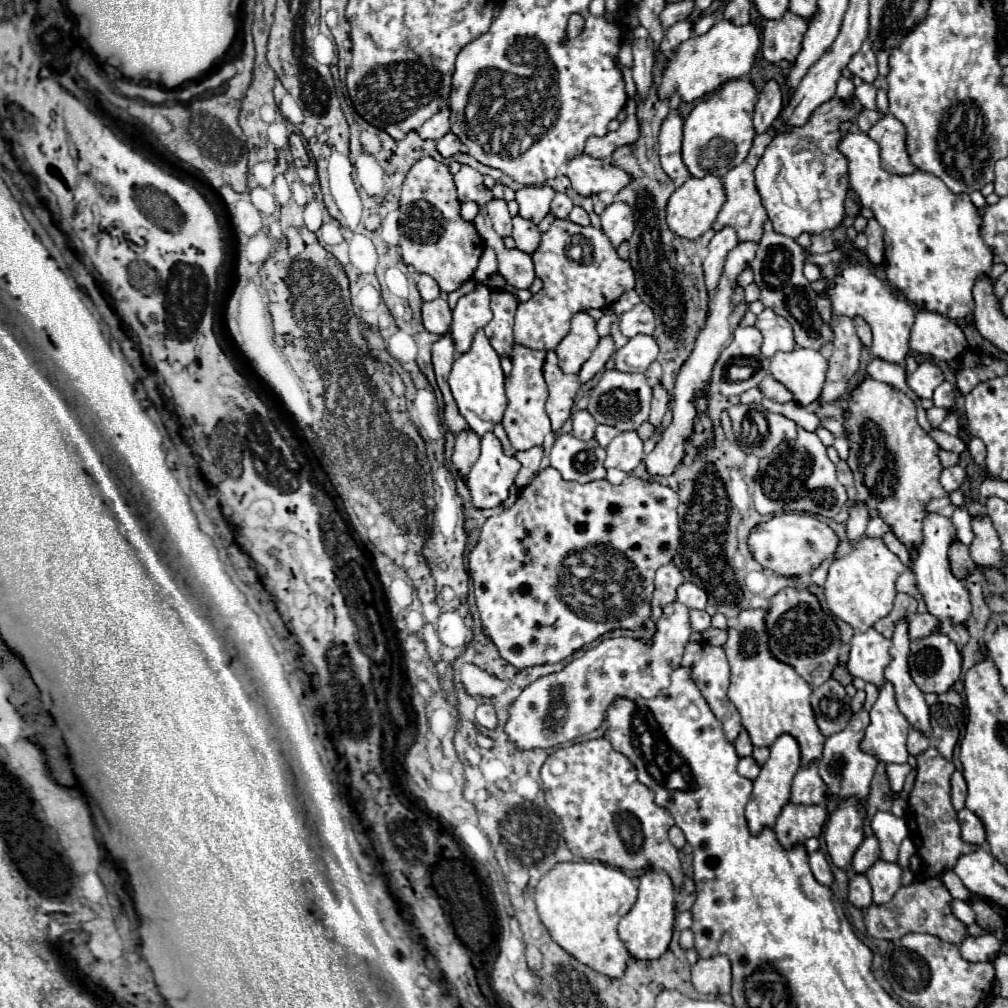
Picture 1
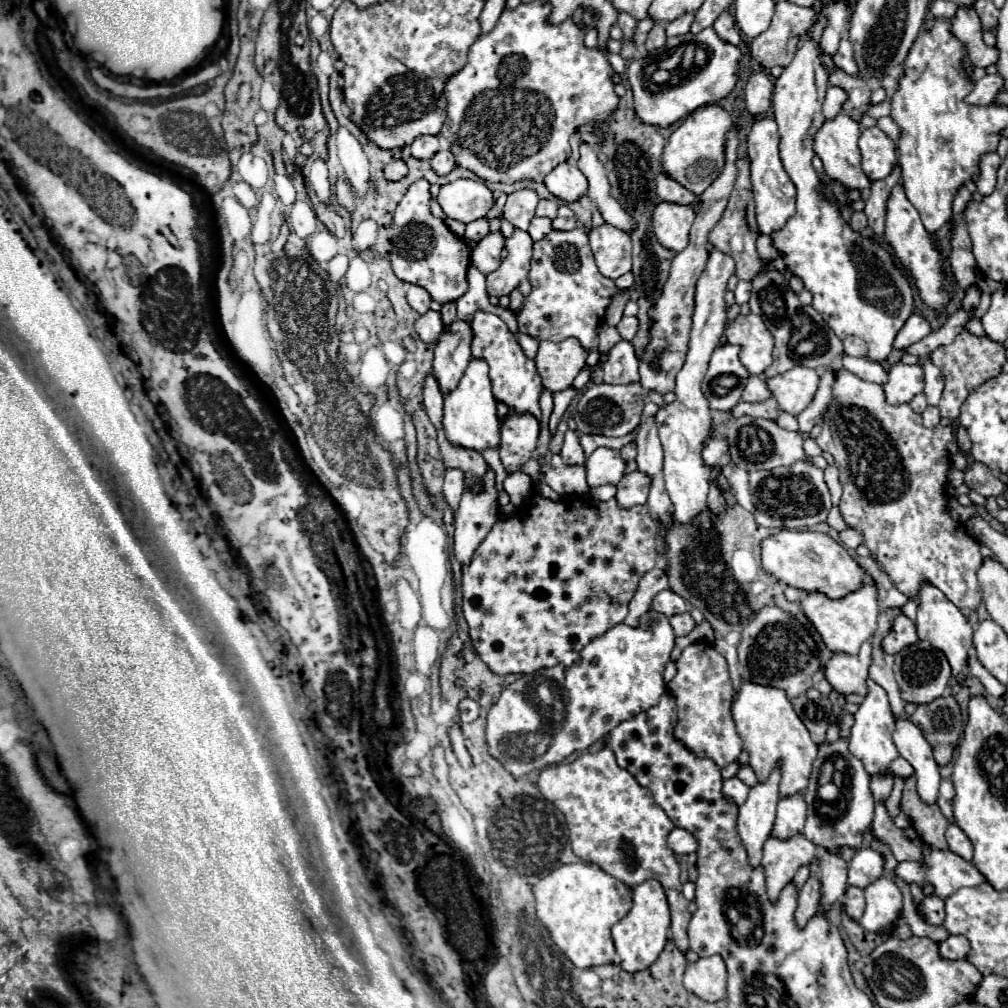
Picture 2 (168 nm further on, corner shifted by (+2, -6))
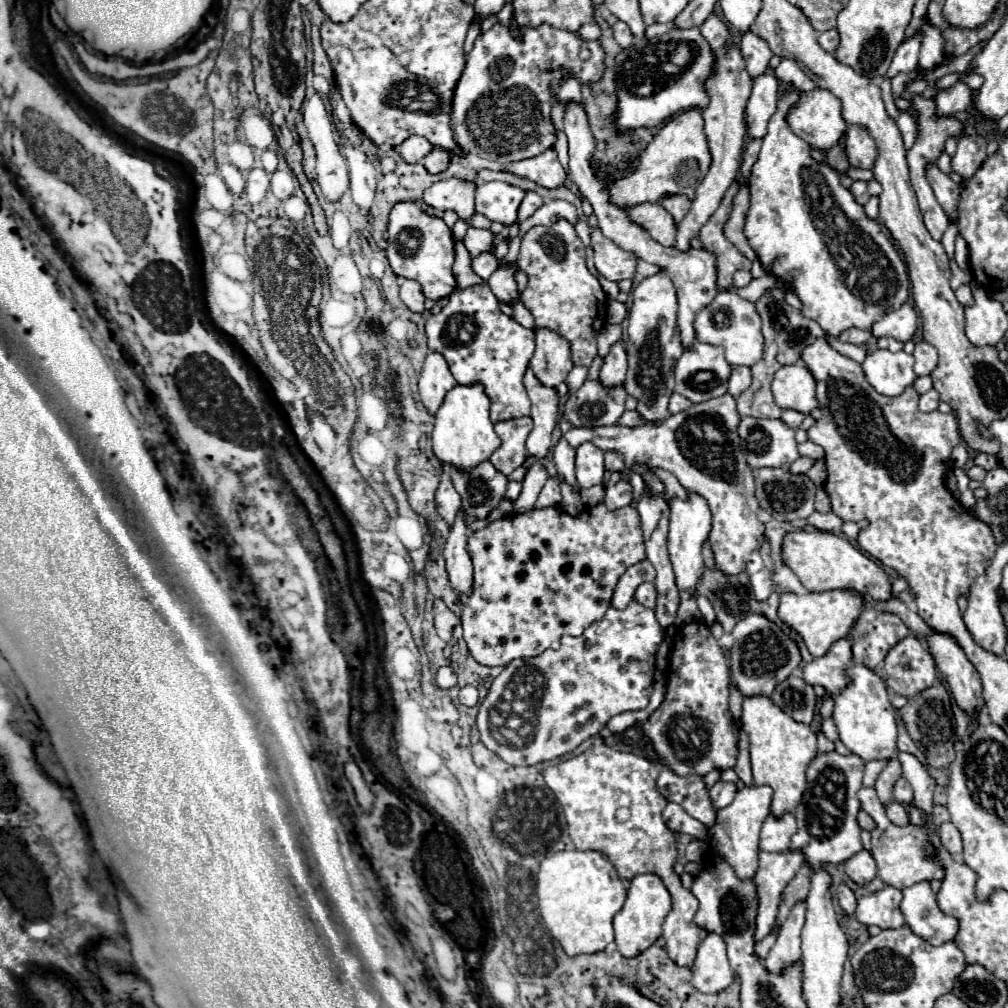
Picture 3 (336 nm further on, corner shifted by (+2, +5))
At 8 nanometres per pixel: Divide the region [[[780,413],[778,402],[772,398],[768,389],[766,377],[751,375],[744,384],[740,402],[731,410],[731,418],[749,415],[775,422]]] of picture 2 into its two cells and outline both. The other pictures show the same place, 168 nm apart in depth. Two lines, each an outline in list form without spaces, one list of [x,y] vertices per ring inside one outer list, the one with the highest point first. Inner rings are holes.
[[[751,375],[748,377],[743,387],[741,400],[744,402],[762,402],[771,398],[771,391],[767,386],[767,380],[764,375]]]
[[[772,397],[762,402],[744,402],[740,400],[731,410],[731,418],[750,417],[769,419],[769,421],[777,421],[780,416],[778,402]]]

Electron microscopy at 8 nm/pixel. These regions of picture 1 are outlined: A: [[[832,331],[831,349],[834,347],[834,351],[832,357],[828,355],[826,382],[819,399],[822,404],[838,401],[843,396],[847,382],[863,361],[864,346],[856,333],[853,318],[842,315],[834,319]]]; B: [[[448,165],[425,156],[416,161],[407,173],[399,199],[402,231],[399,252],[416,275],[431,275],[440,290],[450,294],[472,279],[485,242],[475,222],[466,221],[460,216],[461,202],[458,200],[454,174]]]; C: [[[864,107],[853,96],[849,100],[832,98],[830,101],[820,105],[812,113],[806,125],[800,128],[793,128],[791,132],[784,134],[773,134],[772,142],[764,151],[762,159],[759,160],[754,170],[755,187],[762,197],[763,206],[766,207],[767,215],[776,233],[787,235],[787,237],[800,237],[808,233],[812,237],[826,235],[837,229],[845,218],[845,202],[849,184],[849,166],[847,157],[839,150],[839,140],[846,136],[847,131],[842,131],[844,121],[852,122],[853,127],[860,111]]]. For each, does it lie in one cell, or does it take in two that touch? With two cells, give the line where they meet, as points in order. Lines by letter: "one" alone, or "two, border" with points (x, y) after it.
A: one
B: one
C: one

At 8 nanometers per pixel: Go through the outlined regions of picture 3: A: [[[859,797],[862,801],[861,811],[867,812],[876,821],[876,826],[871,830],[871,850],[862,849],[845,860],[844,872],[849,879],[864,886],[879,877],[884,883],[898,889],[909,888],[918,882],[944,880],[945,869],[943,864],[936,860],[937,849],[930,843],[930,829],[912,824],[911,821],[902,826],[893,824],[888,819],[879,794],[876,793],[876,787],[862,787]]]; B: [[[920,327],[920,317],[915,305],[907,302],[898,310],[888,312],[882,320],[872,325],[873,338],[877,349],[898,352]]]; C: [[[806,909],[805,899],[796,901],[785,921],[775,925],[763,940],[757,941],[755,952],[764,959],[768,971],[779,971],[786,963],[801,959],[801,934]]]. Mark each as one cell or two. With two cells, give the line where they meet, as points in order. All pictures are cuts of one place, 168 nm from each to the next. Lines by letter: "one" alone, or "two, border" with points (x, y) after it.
A: two, border (868, 851), (875, 861), (877, 876)
B: two, border (875, 340), (879, 337), (889, 336), (904, 343)
C: two, border (779, 925), (776, 939), (764, 959)

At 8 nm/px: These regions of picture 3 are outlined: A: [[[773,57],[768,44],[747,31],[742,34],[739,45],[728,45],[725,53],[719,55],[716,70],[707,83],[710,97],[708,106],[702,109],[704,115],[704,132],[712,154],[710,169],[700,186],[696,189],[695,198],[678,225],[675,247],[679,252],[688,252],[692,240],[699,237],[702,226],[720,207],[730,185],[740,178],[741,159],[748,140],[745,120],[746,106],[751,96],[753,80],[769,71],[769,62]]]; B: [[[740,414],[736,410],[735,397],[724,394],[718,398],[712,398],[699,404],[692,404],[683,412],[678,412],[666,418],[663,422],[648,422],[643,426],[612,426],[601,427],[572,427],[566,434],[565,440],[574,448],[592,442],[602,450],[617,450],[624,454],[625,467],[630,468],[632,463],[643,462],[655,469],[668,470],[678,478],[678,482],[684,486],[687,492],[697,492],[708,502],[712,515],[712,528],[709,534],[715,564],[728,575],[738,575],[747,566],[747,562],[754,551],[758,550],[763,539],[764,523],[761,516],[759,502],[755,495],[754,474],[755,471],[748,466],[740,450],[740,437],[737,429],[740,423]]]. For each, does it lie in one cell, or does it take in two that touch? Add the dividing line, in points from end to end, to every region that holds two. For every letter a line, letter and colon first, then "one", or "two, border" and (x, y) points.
A: two, border (739, 45), (738, 49), (745, 61), (745, 69), (752, 80)
B: one

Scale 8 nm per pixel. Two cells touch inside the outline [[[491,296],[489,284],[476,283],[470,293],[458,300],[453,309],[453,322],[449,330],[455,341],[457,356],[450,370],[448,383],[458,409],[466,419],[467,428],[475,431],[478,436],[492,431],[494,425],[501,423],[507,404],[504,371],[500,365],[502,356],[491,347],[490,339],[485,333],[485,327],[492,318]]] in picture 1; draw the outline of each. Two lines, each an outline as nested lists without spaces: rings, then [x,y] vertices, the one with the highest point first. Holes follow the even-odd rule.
[[[476,283],[474,289],[460,297],[453,309],[453,322],[450,330],[451,338],[455,341],[457,354],[465,353],[481,328],[485,328],[492,318],[492,290],[489,284]]]
[[[481,328],[475,333],[470,349],[455,356],[449,373],[448,383],[452,396],[463,418],[466,419],[467,428],[475,431],[478,436],[492,431],[494,425],[501,423],[506,409],[505,377],[500,365],[501,357],[494,347],[491,347],[485,328]]]

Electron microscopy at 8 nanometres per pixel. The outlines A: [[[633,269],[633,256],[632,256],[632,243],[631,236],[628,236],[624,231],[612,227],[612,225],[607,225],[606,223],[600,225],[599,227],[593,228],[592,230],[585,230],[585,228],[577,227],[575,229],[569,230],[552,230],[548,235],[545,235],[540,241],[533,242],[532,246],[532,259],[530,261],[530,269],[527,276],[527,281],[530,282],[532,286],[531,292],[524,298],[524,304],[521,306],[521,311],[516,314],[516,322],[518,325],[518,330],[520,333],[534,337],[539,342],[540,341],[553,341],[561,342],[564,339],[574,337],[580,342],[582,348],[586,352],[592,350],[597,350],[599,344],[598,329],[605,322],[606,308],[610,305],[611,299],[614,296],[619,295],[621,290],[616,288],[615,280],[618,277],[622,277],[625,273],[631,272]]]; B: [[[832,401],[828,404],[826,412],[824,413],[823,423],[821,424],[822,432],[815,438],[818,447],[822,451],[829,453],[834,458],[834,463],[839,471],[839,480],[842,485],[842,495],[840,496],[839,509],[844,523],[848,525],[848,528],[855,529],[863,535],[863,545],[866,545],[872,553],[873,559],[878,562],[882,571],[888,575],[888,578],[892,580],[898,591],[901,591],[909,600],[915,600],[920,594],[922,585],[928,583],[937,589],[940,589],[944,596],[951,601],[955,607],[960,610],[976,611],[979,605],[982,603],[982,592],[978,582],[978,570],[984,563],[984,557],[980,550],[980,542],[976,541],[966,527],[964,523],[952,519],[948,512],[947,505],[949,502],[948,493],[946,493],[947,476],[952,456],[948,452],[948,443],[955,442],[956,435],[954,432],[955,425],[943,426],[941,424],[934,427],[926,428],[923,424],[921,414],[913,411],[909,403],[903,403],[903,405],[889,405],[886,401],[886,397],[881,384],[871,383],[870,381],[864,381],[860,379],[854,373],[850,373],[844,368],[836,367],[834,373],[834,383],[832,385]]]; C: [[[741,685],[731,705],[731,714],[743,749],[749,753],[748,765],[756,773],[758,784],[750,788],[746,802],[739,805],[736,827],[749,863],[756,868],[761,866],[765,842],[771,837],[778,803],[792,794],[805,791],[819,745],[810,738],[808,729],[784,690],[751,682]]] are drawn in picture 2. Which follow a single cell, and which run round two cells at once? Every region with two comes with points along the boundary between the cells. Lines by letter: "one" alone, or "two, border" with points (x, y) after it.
A: two, border (588, 231), (587, 239), (595, 265), (605, 276), (614, 280)
B: one
C: two, border (758, 783), (763, 782), (776, 767), (780, 774), (778, 795), (781, 798)

